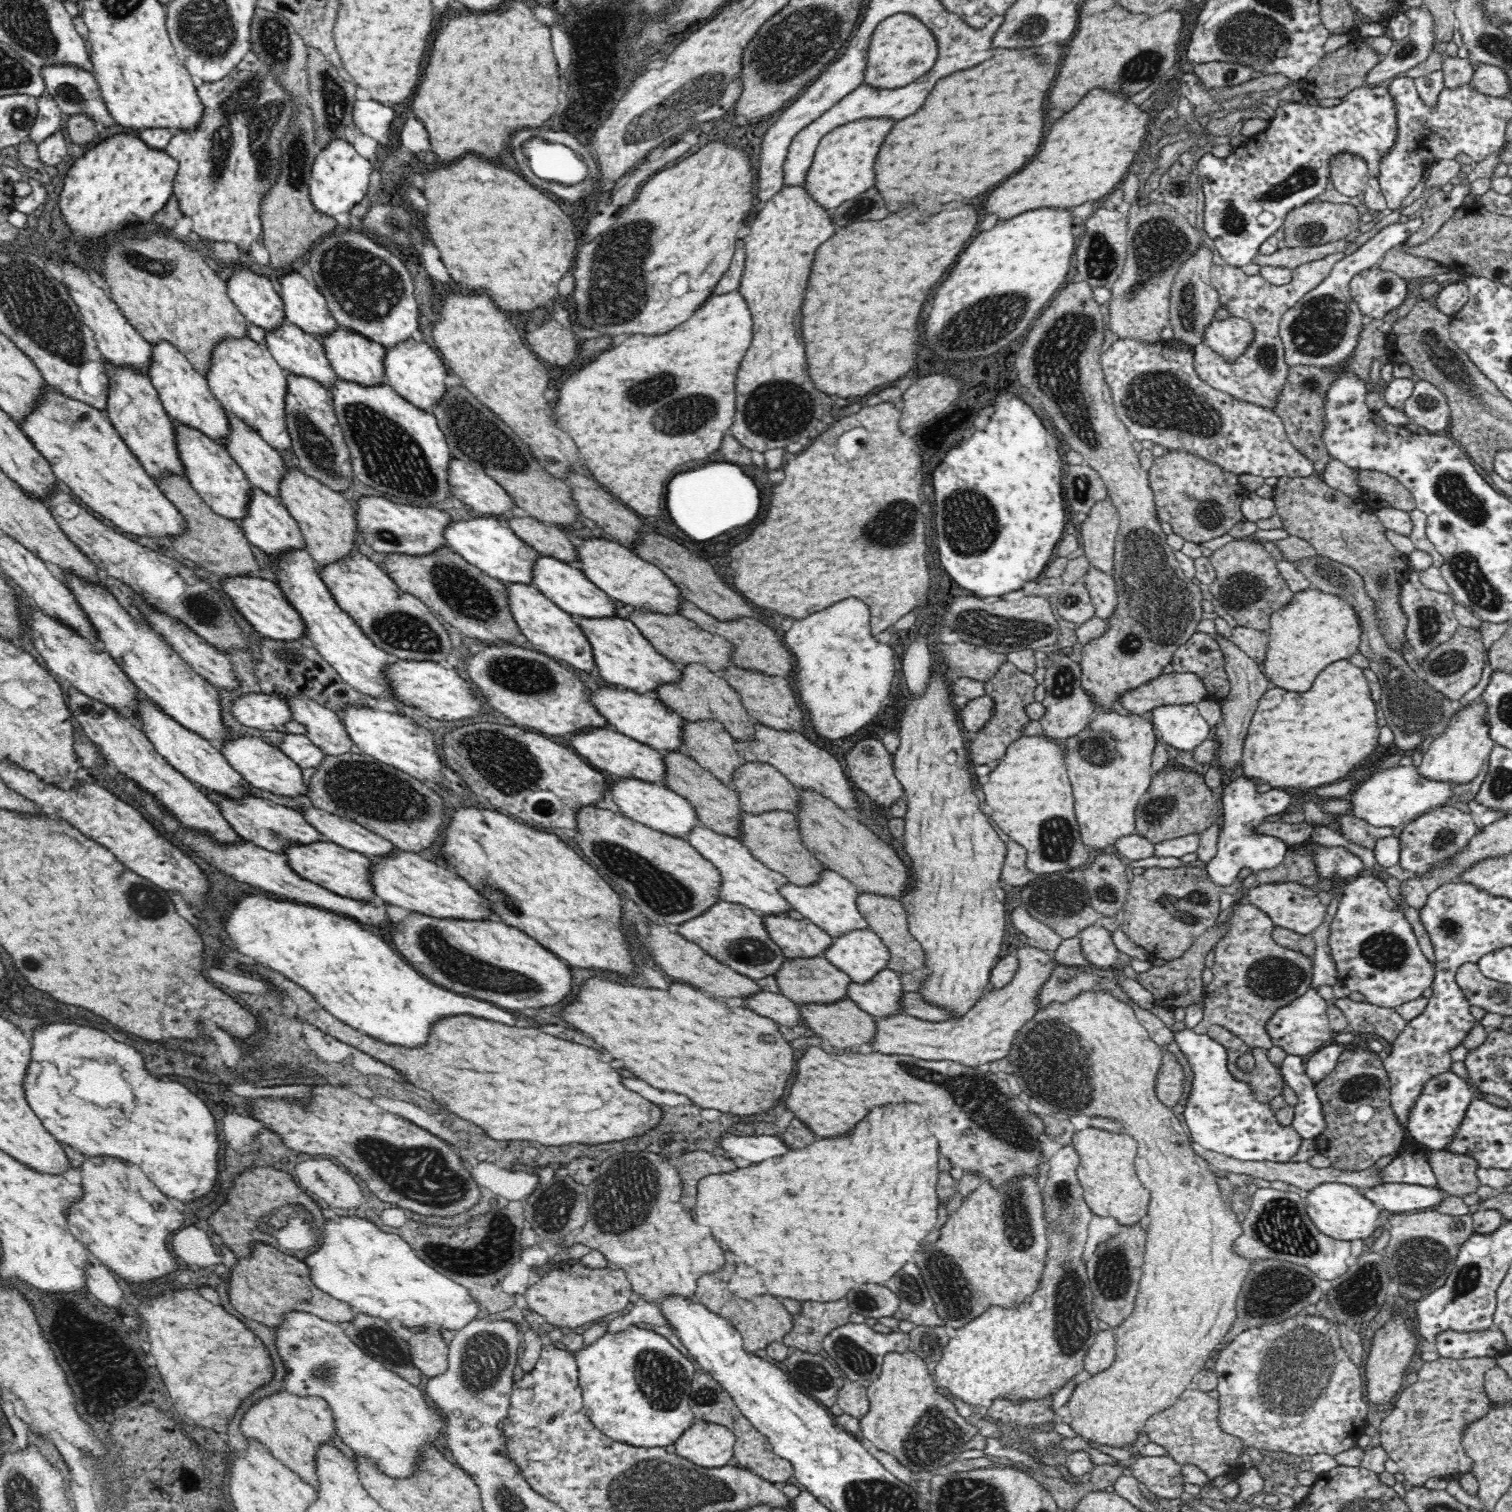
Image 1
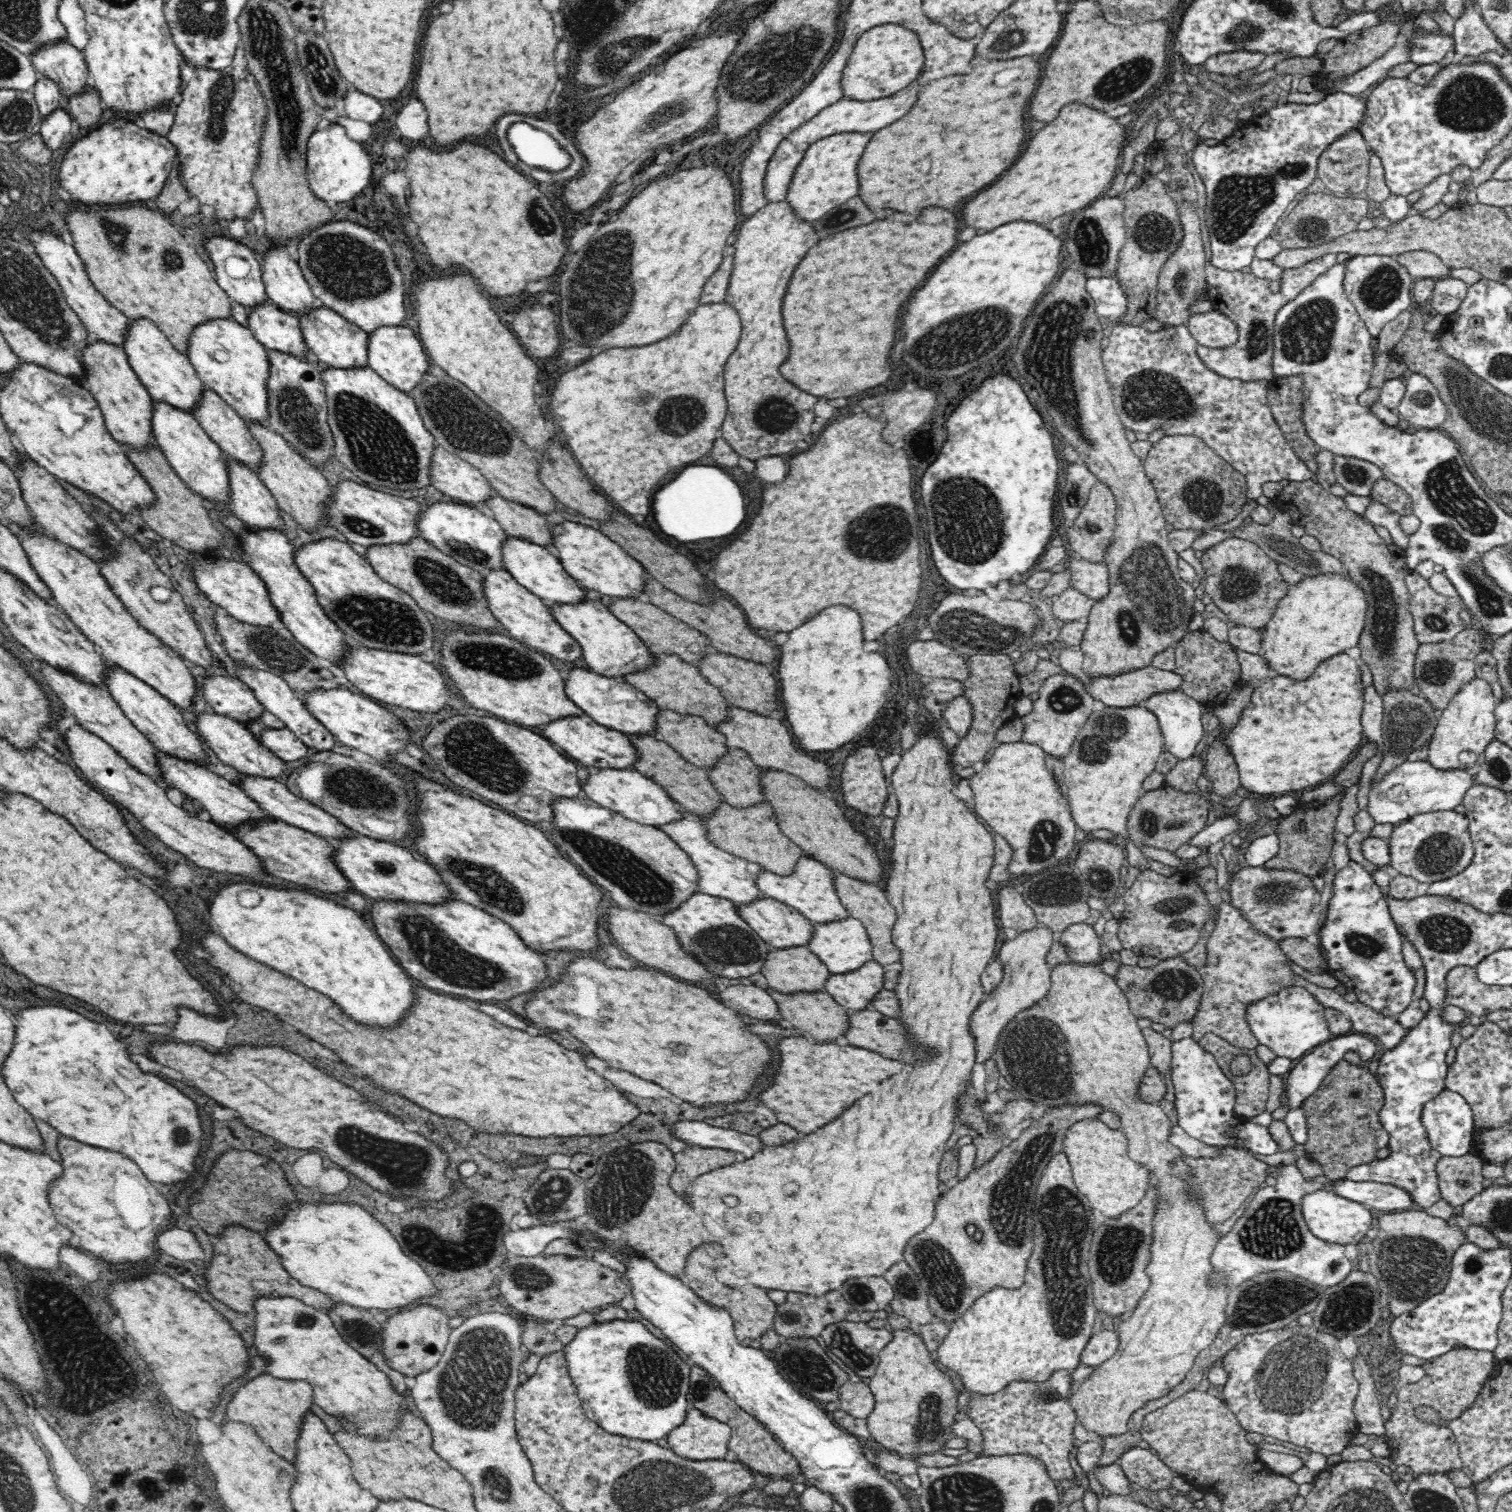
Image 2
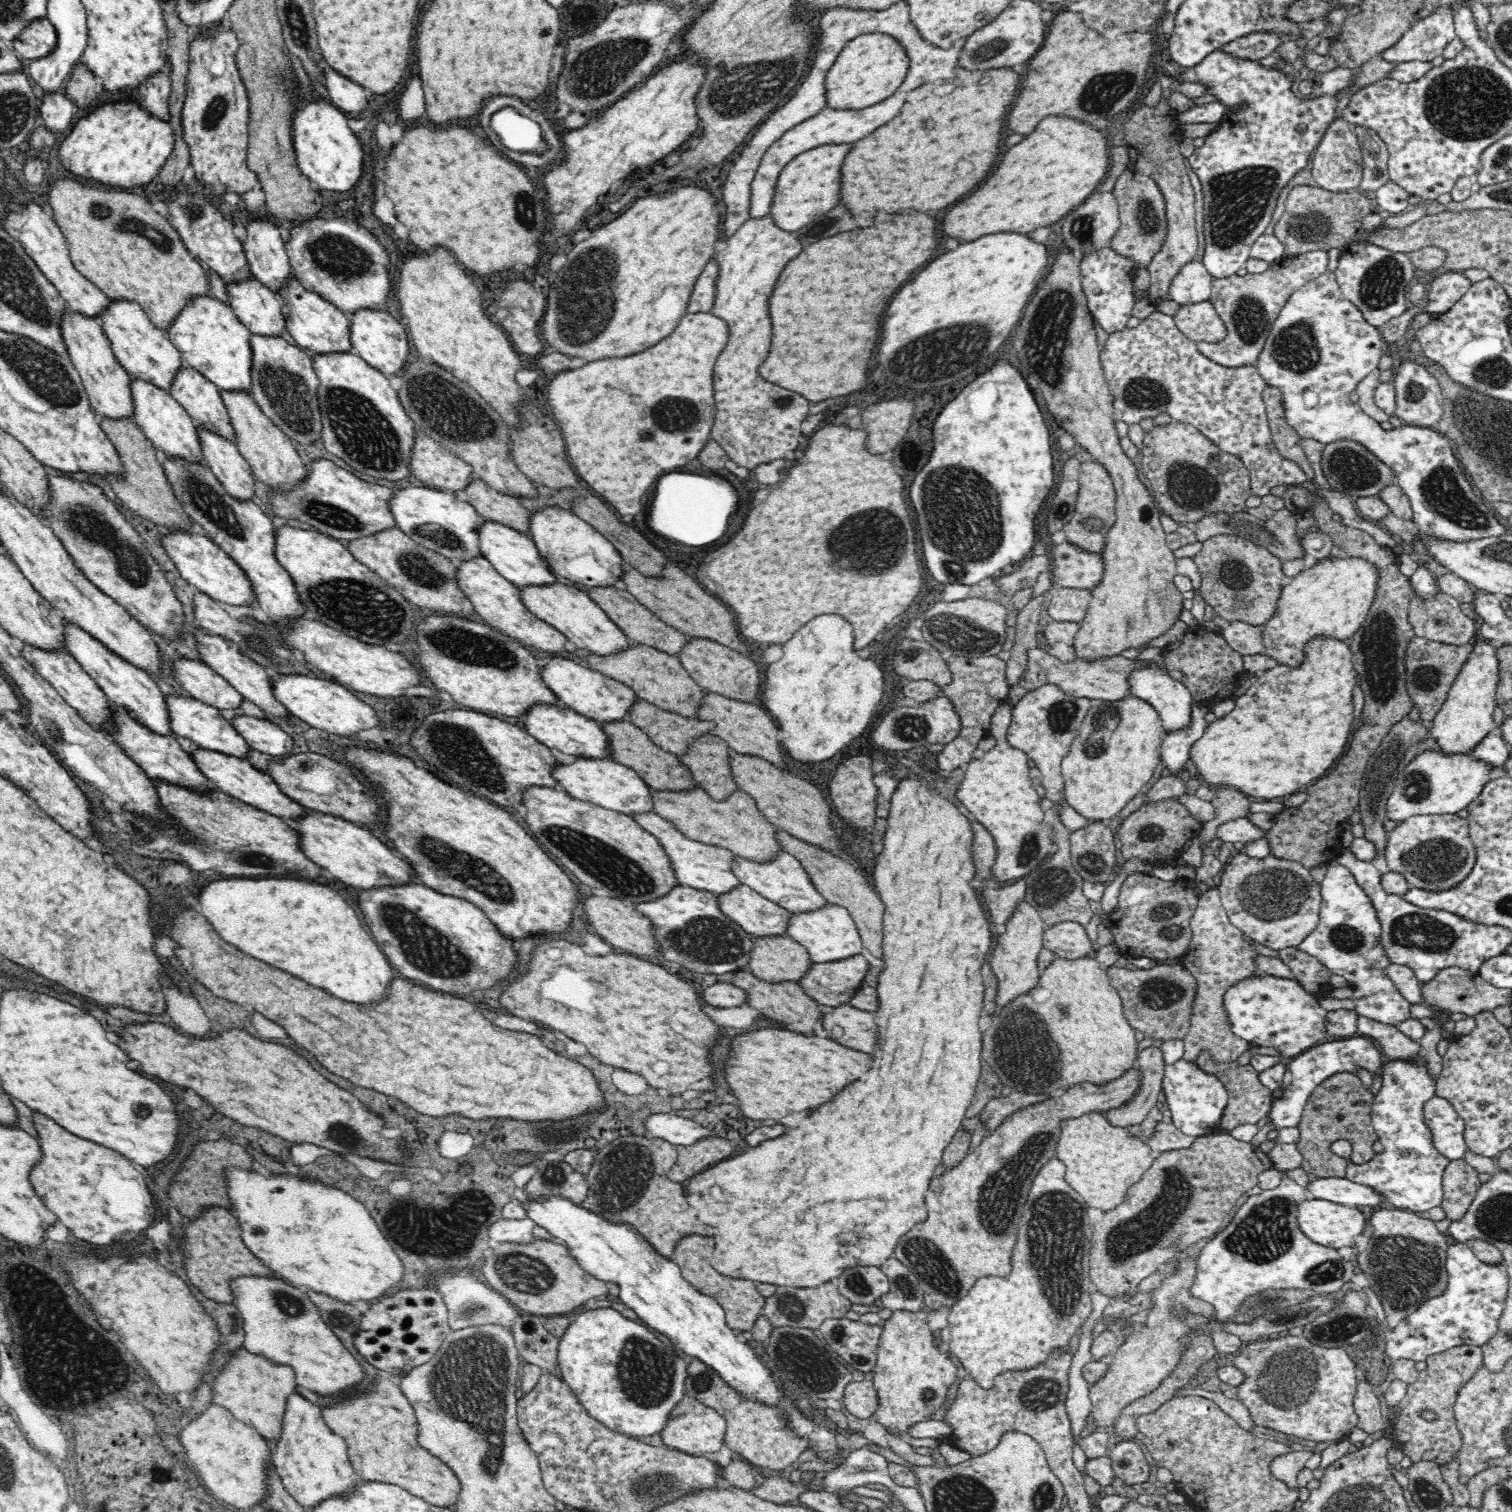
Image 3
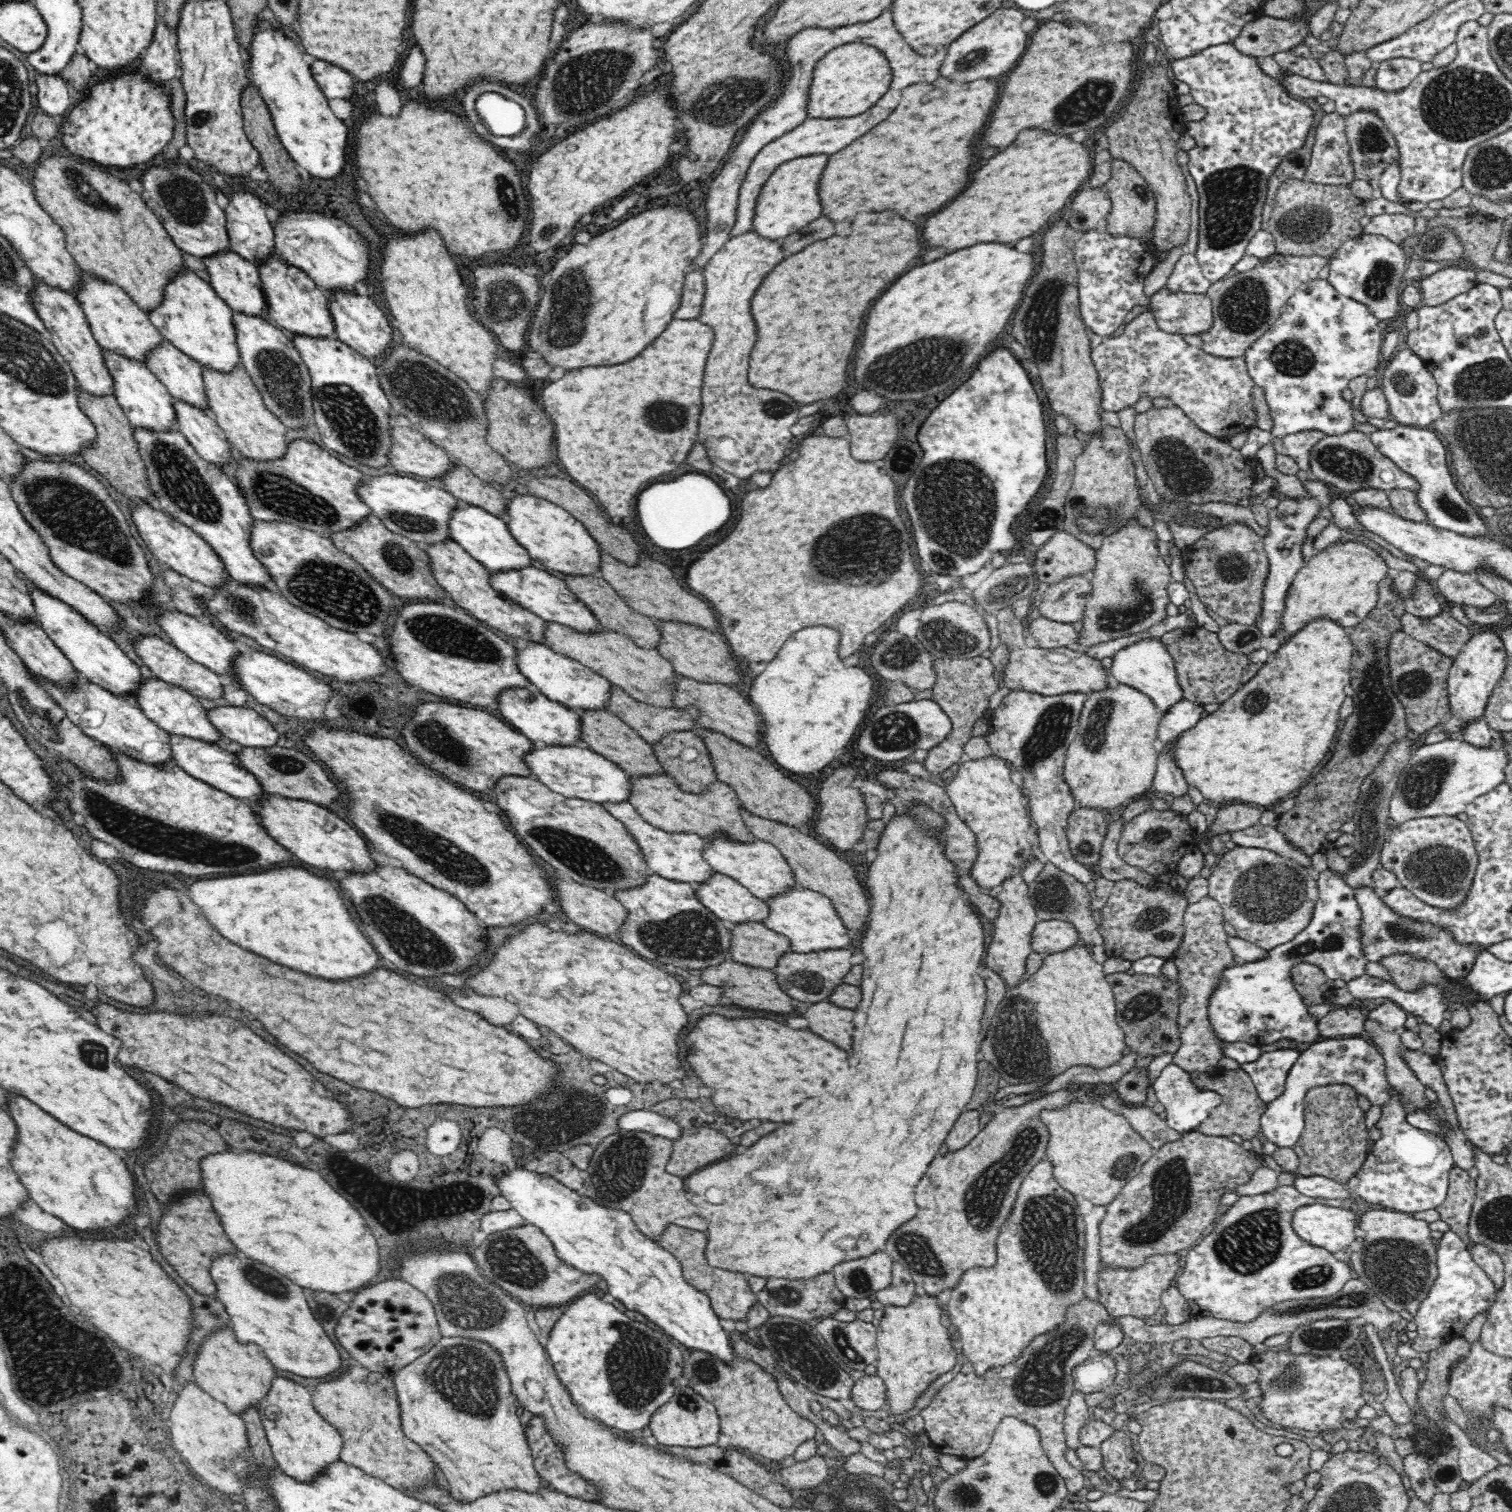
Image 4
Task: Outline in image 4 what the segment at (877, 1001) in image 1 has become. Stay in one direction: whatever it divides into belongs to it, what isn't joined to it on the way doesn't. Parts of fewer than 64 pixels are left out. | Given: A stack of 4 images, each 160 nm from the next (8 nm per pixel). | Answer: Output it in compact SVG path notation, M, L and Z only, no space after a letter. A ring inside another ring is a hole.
M836 948L836 950L818 950L818 952L784 952L776 966L772 968L774 979L780 985L780 989L792 999L802 1002L822 1002L829 1001L832 990L842 984L842 978L848 974L850 956L854 950L852 948Z

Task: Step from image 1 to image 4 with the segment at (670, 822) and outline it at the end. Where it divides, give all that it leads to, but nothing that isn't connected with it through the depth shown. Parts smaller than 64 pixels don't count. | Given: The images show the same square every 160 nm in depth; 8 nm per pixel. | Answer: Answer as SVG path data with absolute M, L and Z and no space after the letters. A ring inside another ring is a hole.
M554 746L532 748L524 752L524 763L530 769L532 777L536 778L550 790L568 798L590 800L592 802L626 801L631 790L629 775L617 764L603 755L584 746Z

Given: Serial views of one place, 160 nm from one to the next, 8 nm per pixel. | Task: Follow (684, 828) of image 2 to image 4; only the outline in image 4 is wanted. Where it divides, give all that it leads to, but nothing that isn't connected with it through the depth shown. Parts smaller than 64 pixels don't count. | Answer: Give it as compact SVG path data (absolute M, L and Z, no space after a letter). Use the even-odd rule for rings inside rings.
M628 801L600 802L600 805L610 815L614 816L616 820L620 821L622 826L626 827L626 831L634 837L634 841L638 843L642 857L648 863L648 867L650 867L652 873L659 874L668 880L691 884L704 882L706 878L712 876L714 870L712 870L712 867L703 858L705 844L701 836L692 832L666 832L661 828L656 828L640 817L636 809Z

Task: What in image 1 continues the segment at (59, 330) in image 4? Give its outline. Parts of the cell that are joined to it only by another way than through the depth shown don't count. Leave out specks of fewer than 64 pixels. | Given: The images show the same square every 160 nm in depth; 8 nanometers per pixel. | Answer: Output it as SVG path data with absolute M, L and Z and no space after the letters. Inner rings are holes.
M106 359L105 366L110 386L104 411L118 431L118 435L153 479L158 478L162 472L171 472L184 477L182 461L176 451L172 418L164 410L158 398L158 391L154 389L149 378L134 367L130 367L130 364L118 366Z

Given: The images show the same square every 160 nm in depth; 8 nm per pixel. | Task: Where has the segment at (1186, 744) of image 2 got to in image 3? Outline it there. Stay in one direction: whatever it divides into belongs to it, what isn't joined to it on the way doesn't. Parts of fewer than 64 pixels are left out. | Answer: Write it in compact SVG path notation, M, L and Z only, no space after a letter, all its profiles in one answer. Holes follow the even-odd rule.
M1143 660L1128 672L1128 685L1130 695L1145 700L1155 708L1166 733L1184 729L1191 724L1190 706L1194 703L1191 692L1179 680L1172 678L1165 668L1159 667L1152 660Z

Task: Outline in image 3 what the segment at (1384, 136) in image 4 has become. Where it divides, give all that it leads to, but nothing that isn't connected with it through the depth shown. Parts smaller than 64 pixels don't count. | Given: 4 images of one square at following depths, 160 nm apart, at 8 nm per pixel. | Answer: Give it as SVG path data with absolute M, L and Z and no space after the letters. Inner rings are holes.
M1359 124L1352 125L1362 153L1362 180L1360 186L1376 190L1388 182L1389 150L1387 144L1375 130Z

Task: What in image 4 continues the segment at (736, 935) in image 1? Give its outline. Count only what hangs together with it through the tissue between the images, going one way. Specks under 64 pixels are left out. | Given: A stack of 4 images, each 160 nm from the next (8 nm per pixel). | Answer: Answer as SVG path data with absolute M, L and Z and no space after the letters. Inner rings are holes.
M652 873L646 876L642 884L634 888L626 888L626 890L614 890L612 895L626 908L626 918L620 924L616 936L627 948L656 966L676 969L680 972L683 970L694 972L712 964L720 964L724 960L730 962L734 960L734 957L730 955L730 930L734 923L718 918L704 907L696 899L693 884L668 880L659 874Z

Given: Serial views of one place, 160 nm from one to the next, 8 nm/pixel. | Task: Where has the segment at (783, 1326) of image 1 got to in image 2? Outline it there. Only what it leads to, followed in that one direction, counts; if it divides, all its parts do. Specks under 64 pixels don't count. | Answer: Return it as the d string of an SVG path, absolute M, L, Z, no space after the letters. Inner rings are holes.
M706 1246L692 1250L690 1256L687 1258L684 1273L682 1273L680 1277L682 1282L688 1286L688 1288L693 1289L693 1291L706 1300L706 1302L716 1304L729 1312L733 1318L735 1336L739 1342L747 1343L748 1341L759 1340L766 1330L773 1329L776 1305L768 1297L766 1293L767 1289L758 1288L758 1285L754 1284L746 1284L745 1286L737 1288L726 1286L715 1277L715 1270L712 1270L714 1258L708 1254L708 1248L706 1248Z

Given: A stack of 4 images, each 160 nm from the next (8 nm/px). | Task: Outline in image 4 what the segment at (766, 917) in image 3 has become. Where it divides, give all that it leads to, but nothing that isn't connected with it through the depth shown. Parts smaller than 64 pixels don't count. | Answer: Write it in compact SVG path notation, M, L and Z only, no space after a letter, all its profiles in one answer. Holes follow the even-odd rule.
M713 871L710 878L693 886L696 899L722 920L740 924L760 922L768 916L766 901L752 895L730 876Z

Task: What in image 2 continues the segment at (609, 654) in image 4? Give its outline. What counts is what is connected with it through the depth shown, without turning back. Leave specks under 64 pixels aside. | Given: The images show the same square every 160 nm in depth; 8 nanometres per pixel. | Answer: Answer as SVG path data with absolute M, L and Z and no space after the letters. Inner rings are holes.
M654 654L654 664L644 670L624 674L620 680L626 680L652 699L659 708L670 710L682 715L702 717L710 727L726 721L729 716L728 702L720 694L718 687L708 683L698 667L686 662L676 654Z

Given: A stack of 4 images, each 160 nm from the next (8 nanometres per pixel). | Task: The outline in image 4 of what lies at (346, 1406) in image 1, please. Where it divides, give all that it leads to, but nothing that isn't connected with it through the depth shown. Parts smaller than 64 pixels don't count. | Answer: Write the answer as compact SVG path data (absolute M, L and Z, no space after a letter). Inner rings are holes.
M228 1252L214 1259L210 1266L210 1276L216 1285L214 1298L224 1305L237 1342L258 1345L260 1353L270 1360L272 1366L304 1378L324 1378L341 1369L342 1357L332 1344L332 1340L326 1336L320 1321L314 1318L302 1286L294 1284L283 1274L243 1253Z

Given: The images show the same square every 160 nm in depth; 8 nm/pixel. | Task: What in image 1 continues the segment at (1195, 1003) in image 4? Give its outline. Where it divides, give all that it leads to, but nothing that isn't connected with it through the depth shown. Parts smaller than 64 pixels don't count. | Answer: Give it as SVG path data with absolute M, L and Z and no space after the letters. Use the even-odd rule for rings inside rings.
M1248 902L1235 903L1224 925L1228 930L1215 945L1213 979L1205 986L1202 1020L1193 1031L1207 1034L1209 1027L1218 1025L1250 1047L1272 1048L1266 1022L1280 1006L1292 1003L1313 988L1313 959L1279 945L1273 937L1275 927L1270 917Z

